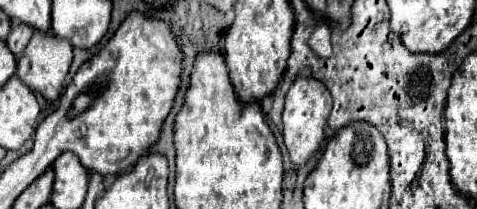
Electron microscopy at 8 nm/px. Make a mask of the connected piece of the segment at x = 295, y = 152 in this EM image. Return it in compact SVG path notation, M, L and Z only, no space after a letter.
M298 75L298 79L294 79L294 83L290 85L290 91L286 93L286 103L284 103L284 113L282 113L284 143L290 153L292 163L300 165L320 149L324 141L324 127L326 127L330 109L332 109L332 97L320 79L312 75L308 77Z

